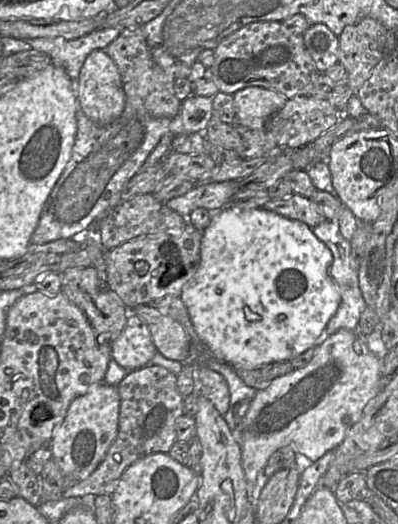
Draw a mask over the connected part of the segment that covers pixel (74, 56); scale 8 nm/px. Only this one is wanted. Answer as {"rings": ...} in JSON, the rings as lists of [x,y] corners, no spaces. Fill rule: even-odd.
{"rings":[[[99,28],[81,38],[66,40],[57,38],[34,38],[26,41],[31,49],[44,52],[53,60],[53,64],[62,67],[76,86],[80,71],[90,53],[105,48],[115,40],[123,29]]]}

